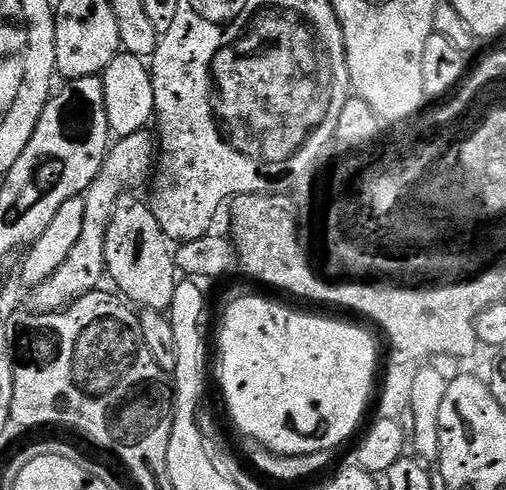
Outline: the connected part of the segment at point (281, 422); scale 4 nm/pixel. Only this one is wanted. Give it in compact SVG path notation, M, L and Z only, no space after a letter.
M243 295L227 307L223 315L223 324L219 327L219 387L223 390L223 399L227 402L227 411L231 419L260 447L268 447L273 453L282 455L300 455L301 453L321 453L335 451L354 433L367 411L367 402L371 399L371 386L375 383L375 343L367 331L354 327L351 323L338 323L335 319L322 319L319 315L302 315L299 311L290 311L271 299L262 299L259 295Z

